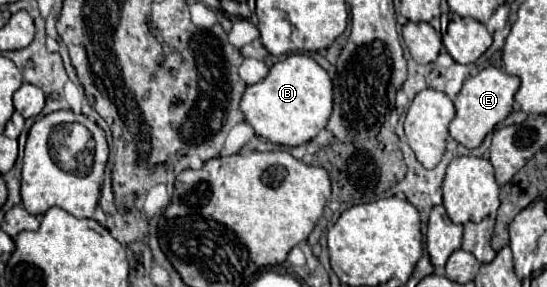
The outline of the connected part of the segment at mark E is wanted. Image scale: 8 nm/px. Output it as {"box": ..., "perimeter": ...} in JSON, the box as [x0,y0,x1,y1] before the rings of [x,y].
{"box":[449,66,519,148],"perimeter":[[[495,66],[483,68],[475,76],[469,76],[465,80],[461,92],[453,100],[457,114],[455,114],[453,122],[449,124],[451,138],[455,138],[459,144],[463,144],[467,148],[477,148],[483,142],[485,134],[495,130],[495,126],[509,116],[517,88],[519,88],[517,76],[511,76],[511,74],[507,74]]]}

